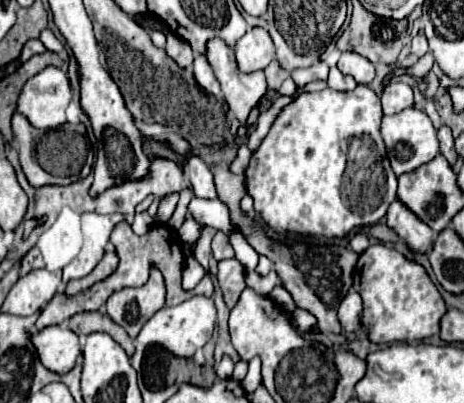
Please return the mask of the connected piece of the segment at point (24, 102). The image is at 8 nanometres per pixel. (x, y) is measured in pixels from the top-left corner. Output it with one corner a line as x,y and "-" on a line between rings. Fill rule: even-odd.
46,66
24,84
16,112
24,114
34,128
56,128
66,122
64,110
70,98
72,90
66,72
56,66

